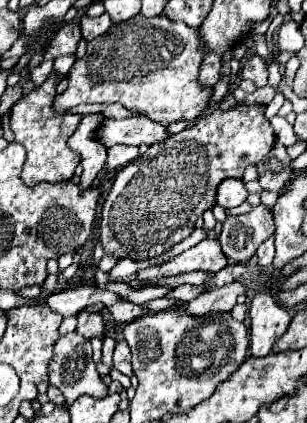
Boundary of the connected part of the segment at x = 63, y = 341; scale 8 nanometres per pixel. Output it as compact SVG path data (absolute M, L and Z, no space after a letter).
M67 333L61 335L55 343L55 353L49 365L49 381L53 387L57 387L65 401L71 405L71 401L75 401L81 395L91 395L95 399L103 399L107 397L109 389L103 383L101 375L97 373L97 367L93 363L93 349L91 349L91 341L87 341L85 337L79 337L79 333Z

